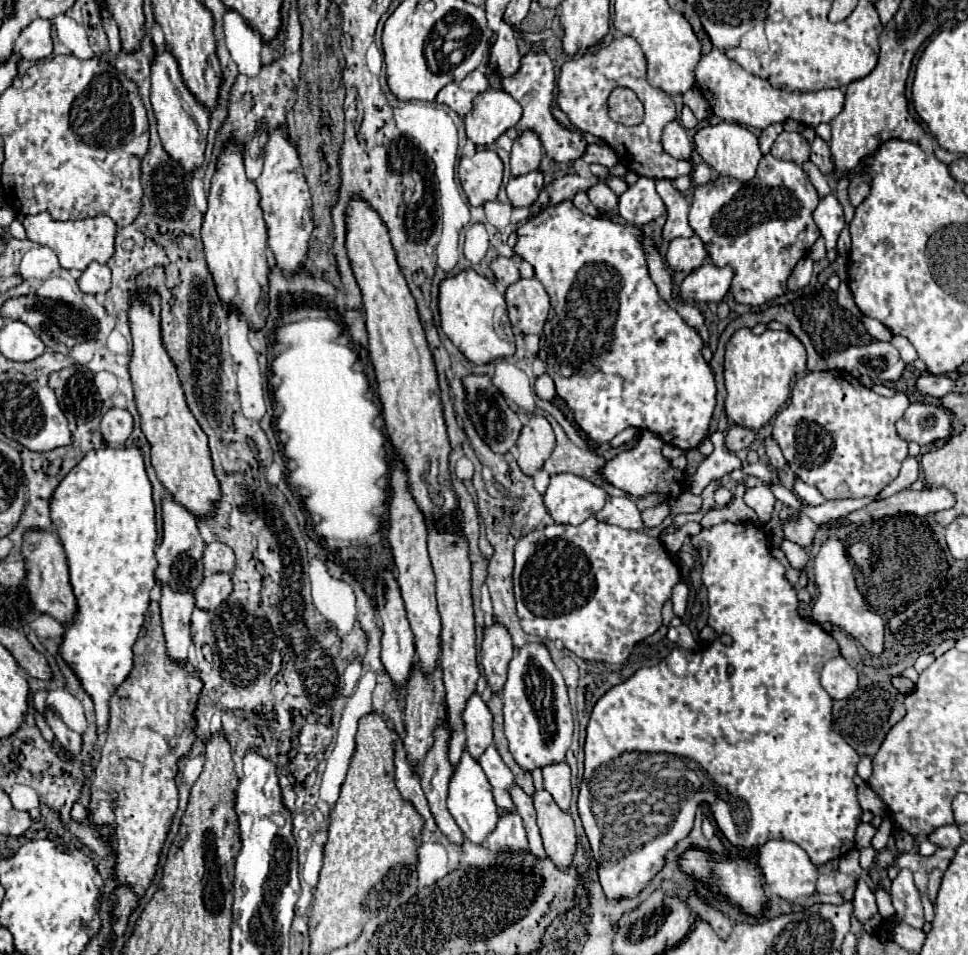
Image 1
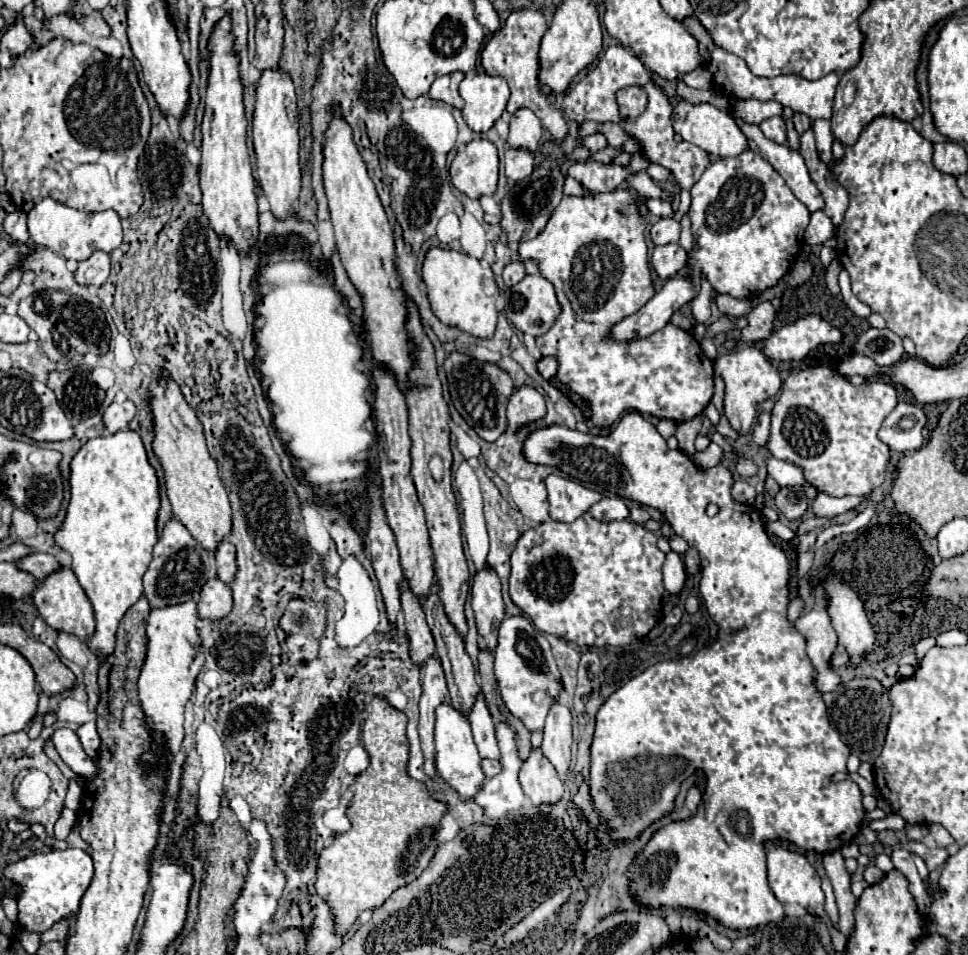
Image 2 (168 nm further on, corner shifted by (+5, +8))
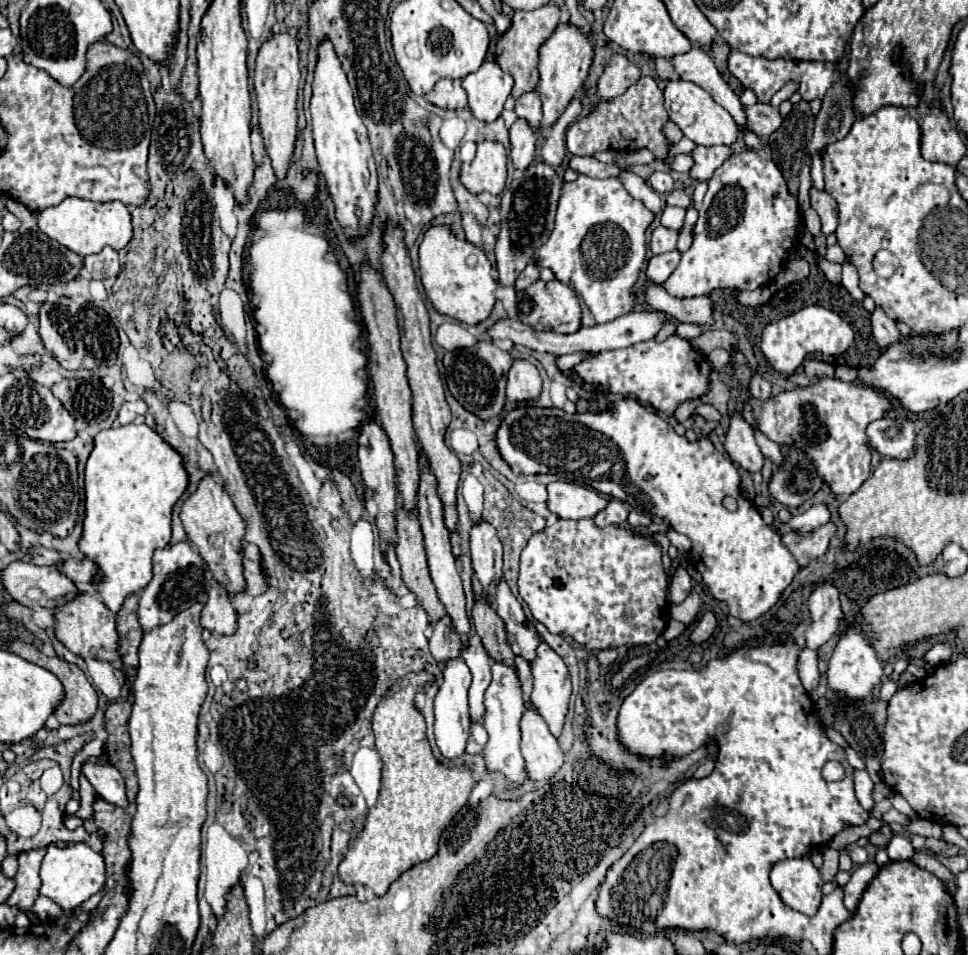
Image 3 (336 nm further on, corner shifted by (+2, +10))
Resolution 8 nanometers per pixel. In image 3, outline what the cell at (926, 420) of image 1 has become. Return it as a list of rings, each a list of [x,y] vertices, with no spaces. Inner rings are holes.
[[[879,419],[867,427],[871,447],[893,459],[909,459],[915,455],[915,425],[909,419]]]

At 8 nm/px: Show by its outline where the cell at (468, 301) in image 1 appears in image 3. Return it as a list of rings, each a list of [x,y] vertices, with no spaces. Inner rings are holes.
[[[439,225],[439,227],[431,227],[425,231],[425,239],[419,245],[419,275],[421,275],[423,289],[429,297],[429,301],[433,303],[435,311],[439,311],[447,317],[453,317],[461,323],[467,323],[467,325],[477,325],[491,315],[493,305],[495,305],[495,289],[499,285],[497,279],[493,277],[493,267],[491,267],[489,259],[485,257],[483,249],[475,247],[473,243],[469,243],[465,239],[457,239],[449,231],[449,227]]]

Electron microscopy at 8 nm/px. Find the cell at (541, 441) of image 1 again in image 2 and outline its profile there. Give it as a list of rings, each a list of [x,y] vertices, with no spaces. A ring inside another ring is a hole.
[[[522,385],[514,389],[512,395],[508,397],[506,415],[508,415],[510,429],[516,431],[520,425],[536,421],[546,415],[544,397],[532,385]]]

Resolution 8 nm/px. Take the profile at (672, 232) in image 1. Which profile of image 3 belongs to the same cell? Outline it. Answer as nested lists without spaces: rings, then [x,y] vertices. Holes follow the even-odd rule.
[[[659,225],[657,229],[653,229],[653,233],[651,233],[651,243],[649,243],[653,255],[673,251],[675,245],[677,245],[677,237],[679,237],[677,231],[667,229],[667,227],[663,227],[663,225]]]

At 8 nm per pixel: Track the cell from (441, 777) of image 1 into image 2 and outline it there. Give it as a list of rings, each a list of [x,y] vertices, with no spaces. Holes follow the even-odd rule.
[[[432,655],[424,665],[422,665],[422,697],[420,697],[420,741],[422,741],[422,749],[426,755],[426,765],[424,771],[428,775],[436,773],[434,767],[434,709],[448,697],[448,687],[446,687],[446,677],[444,677],[444,669],[440,665],[440,659],[436,655]]]

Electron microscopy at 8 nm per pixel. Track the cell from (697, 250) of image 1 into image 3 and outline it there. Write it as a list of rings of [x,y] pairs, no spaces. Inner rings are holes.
[[[679,251],[653,255],[649,259],[649,265],[647,265],[647,277],[653,283],[665,283],[669,279],[669,275],[675,271],[675,267],[679,265],[679,259],[681,259]]]

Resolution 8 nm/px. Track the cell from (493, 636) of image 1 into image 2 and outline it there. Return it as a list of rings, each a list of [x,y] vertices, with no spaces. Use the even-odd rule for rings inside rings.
[[[486,567],[474,575],[470,595],[482,643],[486,649],[494,651],[498,643],[498,627],[504,619],[504,603],[500,593],[500,579],[492,567]]]

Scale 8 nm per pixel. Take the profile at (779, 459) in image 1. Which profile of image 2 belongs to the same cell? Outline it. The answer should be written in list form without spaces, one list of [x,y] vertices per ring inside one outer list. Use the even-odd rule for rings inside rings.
[[[762,411],[758,415],[758,421],[756,421],[754,429],[752,429],[752,441],[764,447],[768,443],[768,433],[770,433],[770,413]]]

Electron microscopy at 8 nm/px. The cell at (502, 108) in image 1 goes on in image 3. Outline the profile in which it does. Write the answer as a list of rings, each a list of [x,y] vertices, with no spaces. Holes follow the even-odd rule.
[[[485,61],[475,73],[463,79],[463,89],[469,95],[469,107],[475,119],[491,123],[503,111],[503,103],[513,89],[513,77],[495,61]]]

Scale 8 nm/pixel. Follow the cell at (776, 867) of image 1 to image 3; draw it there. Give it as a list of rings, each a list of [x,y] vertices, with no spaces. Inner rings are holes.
[[[783,859],[771,869],[771,885],[785,905],[805,915],[815,915],[823,893],[823,879],[811,859]]]

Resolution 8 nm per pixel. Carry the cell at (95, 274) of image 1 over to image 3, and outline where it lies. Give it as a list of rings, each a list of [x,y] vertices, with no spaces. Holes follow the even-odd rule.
[[[103,247],[101,253],[85,257],[83,267],[91,275],[91,279],[97,279],[97,281],[107,279],[107,277],[115,277],[121,269],[119,259],[117,259],[117,251],[111,247]]]

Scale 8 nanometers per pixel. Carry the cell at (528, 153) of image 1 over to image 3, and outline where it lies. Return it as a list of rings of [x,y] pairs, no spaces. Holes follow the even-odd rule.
[[[537,91],[521,95],[515,101],[515,113],[519,119],[527,121],[527,125],[531,127],[533,133],[537,133],[541,127],[541,101],[539,101]]]

